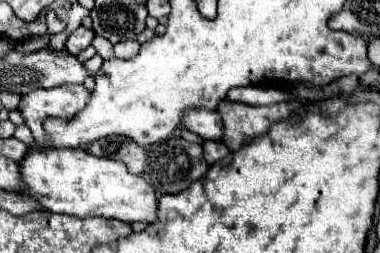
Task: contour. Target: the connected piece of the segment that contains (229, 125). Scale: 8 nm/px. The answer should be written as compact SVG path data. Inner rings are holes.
M222 98L216 110L220 112L222 124L224 124L222 140L232 152L236 152L246 140L266 134L272 122L286 120L294 112L288 102L250 106L242 102L232 102L228 98Z

